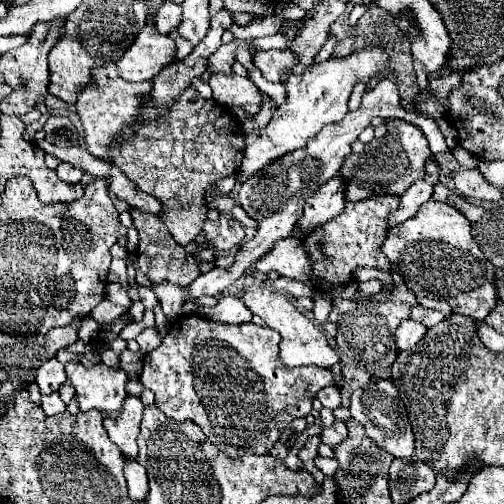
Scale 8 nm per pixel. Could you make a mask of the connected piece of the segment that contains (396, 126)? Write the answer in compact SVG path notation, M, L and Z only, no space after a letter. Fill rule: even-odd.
M388 120L388 134L380 142L370 142L370 152L362 152L360 158L346 156L338 174L346 186L346 202L360 202L376 194L404 194L416 180L426 176L426 164L432 158L426 136L404 120Z

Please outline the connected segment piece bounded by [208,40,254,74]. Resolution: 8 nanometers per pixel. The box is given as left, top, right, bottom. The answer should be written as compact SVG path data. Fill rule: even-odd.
M236 40L236 42L230 42L230 44L222 44L218 50L216 50L216 54L212 54L212 60L208 62L208 70L212 72L212 74L216 74L216 72L232 72L232 62L234 62L234 50L236 50L236 46L242 46L242 48L248 48L250 52L254 50L254 48L250 48L244 40Z

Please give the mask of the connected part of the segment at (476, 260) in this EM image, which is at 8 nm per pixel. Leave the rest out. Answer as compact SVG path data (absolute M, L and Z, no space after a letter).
M428 200L416 216L390 228L382 252L388 256L392 272L400 274L406 288L416 296L444 300L452 312L476 320L484 320L496 306L496 290L492 290L496 268L480 254L470 234L468 218L446 202Z

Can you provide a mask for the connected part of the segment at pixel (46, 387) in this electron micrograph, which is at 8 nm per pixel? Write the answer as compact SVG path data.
M50 358L48 362L44 362L44 366L40 366L34 378L34 384L40 388L42 394L56 392L64 382L66 382L66 370L64 370L64 364L58 362L56 358Z

